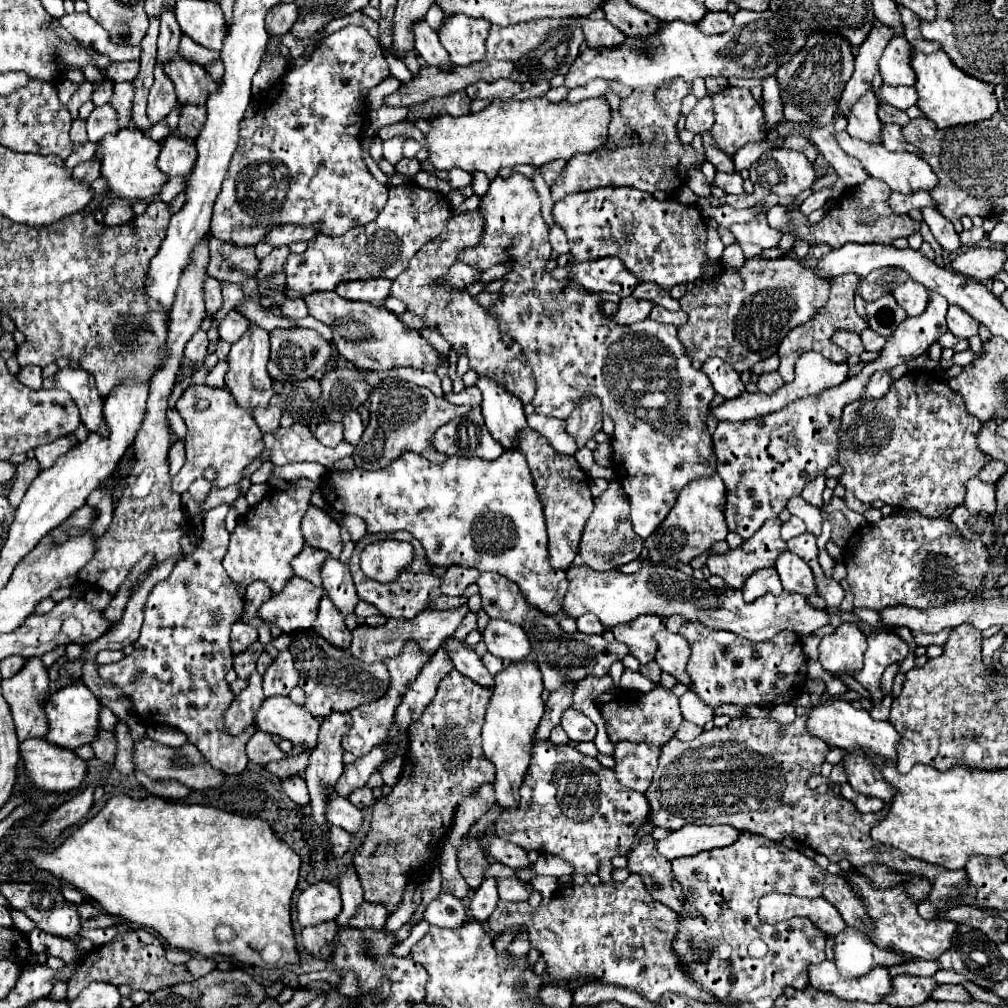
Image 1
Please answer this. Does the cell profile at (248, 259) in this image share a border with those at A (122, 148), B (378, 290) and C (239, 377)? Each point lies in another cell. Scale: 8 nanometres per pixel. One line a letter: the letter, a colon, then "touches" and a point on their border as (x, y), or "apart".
A: apart
B: apart
C: apart

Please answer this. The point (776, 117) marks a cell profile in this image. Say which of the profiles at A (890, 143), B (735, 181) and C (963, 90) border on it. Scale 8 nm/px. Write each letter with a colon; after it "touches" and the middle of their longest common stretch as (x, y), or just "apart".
A: apart
B: apart
C: apart

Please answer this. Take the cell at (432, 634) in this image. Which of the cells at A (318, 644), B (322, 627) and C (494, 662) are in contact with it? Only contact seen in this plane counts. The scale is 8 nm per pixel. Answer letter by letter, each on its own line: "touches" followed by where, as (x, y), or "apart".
A: touches (362, 661)
B: touches (351, 640)
C: apart

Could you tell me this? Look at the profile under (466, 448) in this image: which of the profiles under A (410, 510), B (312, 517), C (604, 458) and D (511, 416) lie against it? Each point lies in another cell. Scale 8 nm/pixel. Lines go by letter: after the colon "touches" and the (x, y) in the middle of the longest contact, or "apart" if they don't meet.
A: touches (478, 456)
B: apart
C: apart
D: touches (489, 430)

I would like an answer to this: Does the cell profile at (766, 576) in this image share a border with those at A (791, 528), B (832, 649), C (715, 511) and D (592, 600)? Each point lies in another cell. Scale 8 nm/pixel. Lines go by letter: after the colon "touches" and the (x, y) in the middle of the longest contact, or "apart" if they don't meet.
A: apart
B: apart
C: apart
D: touches (759, 596)

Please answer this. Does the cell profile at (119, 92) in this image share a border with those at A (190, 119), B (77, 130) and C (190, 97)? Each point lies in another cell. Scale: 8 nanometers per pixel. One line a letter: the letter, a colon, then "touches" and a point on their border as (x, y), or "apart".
A: apart
B: apart
C: apart

